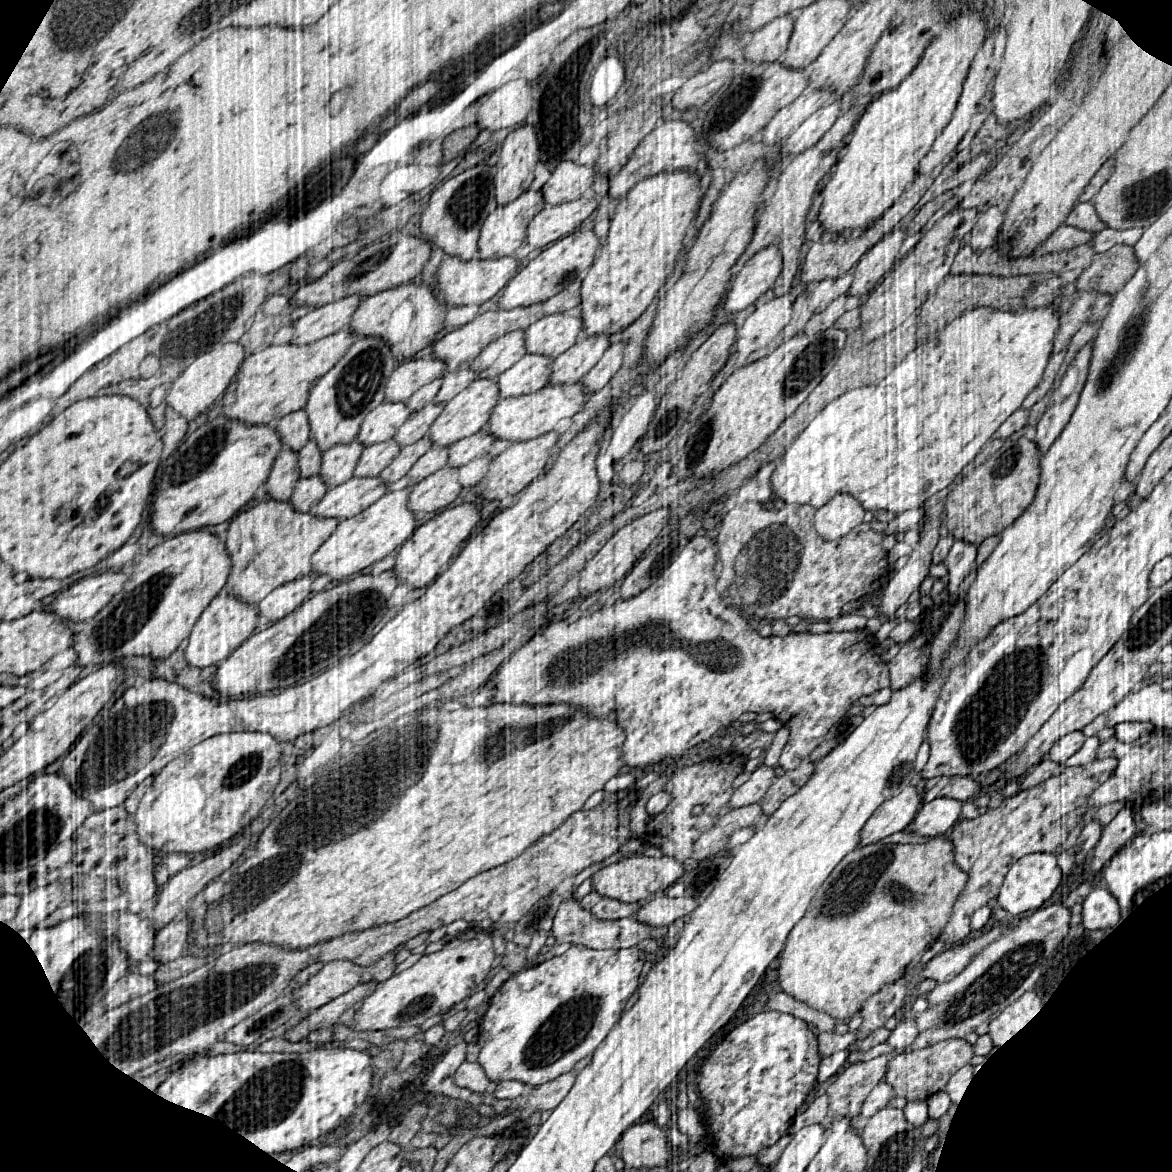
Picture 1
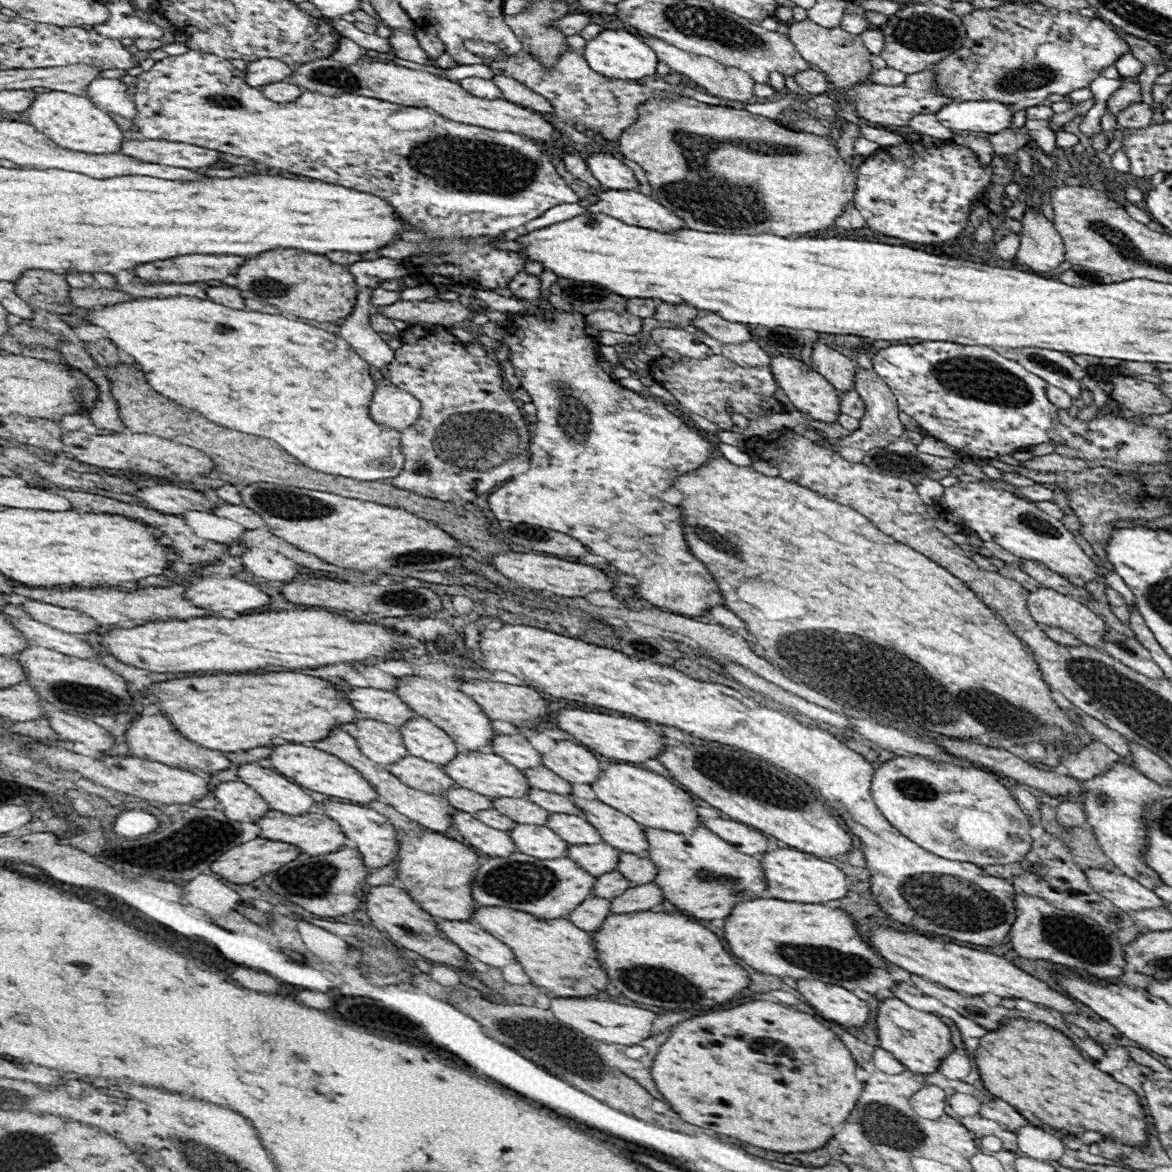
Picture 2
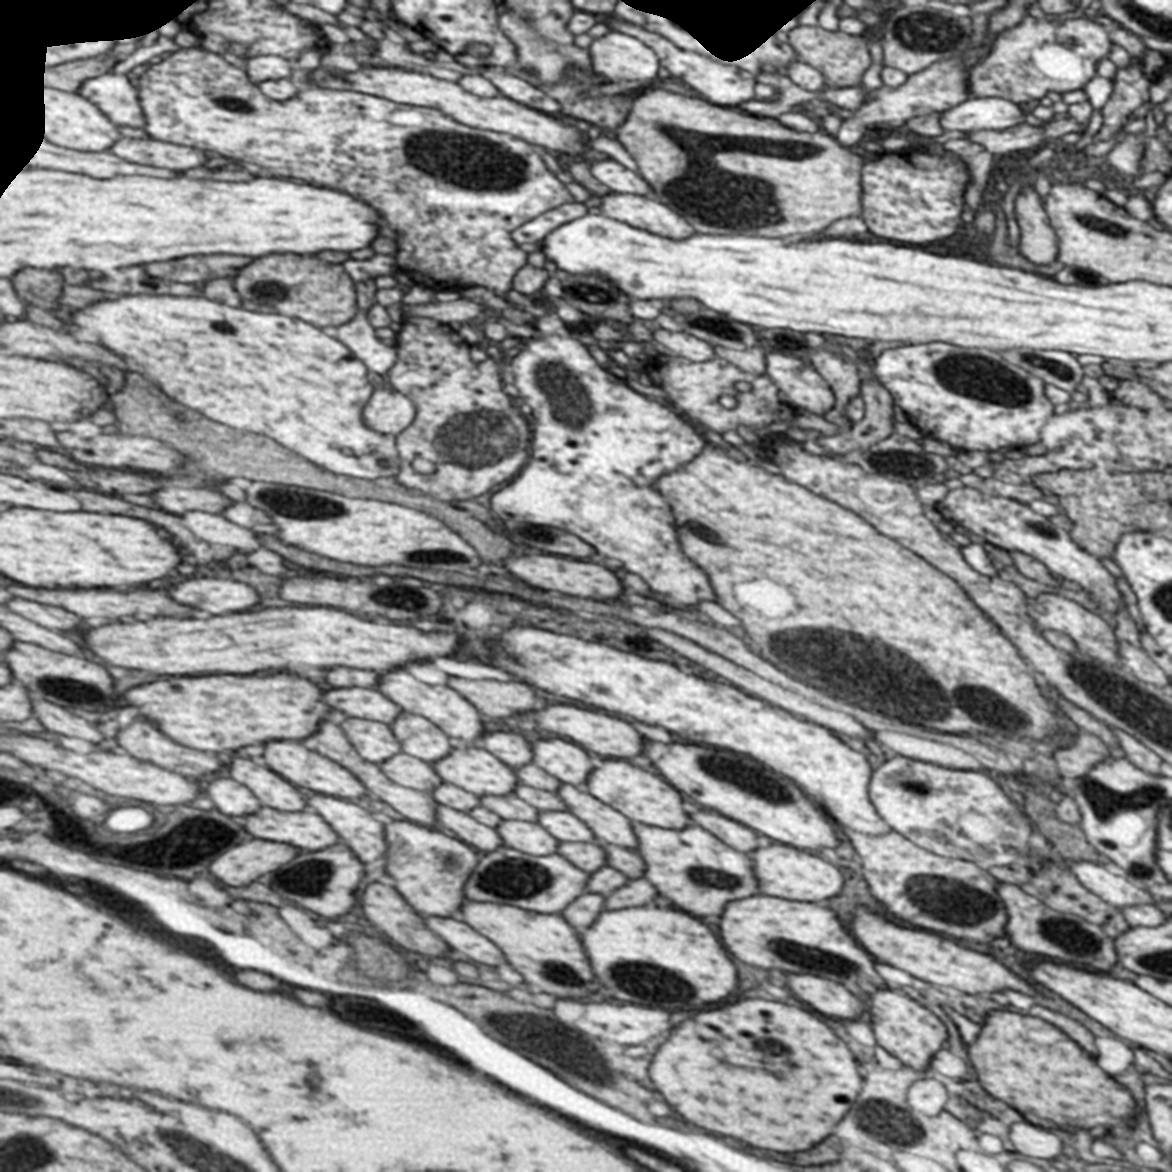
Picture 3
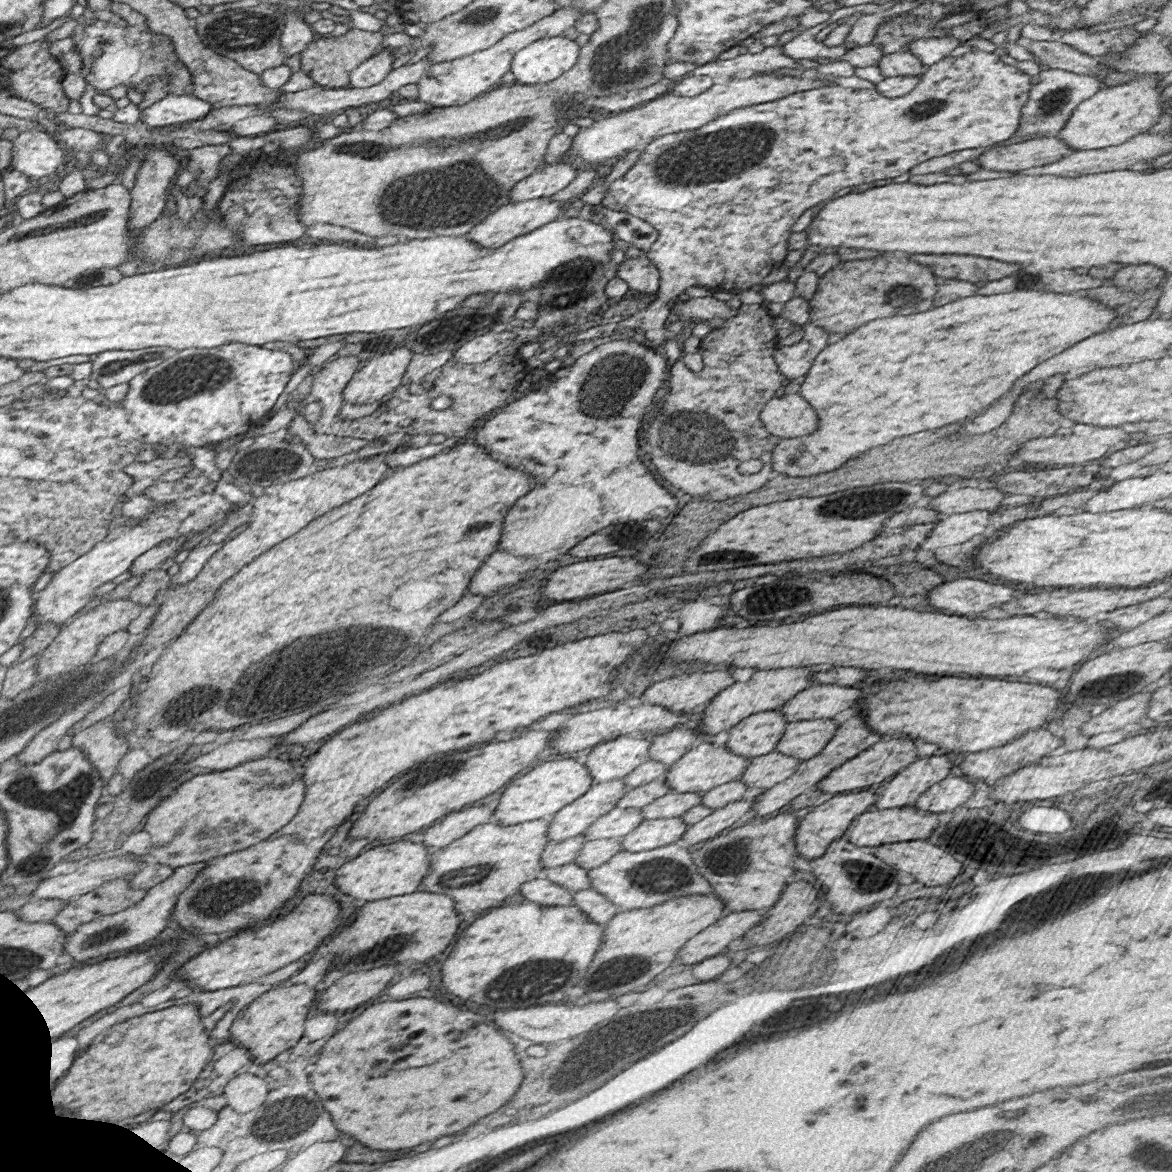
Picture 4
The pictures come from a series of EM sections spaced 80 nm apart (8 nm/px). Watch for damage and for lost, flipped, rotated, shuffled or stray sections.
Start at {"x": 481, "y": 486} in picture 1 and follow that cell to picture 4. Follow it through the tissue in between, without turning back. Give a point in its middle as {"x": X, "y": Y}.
{"x": 683, "y": 693}

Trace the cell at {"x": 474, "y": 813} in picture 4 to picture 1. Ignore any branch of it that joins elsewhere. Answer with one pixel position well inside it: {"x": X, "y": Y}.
{"x": 280, "y": 603}

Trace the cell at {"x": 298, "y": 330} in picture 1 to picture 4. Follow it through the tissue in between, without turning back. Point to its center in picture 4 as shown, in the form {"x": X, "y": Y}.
{"x": 714, "y": 940}

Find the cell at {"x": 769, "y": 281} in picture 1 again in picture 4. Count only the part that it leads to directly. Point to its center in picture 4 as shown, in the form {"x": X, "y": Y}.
{"x": 968, "y": 595}

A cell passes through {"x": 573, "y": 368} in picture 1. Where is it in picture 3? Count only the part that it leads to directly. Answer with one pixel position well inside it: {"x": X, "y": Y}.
{"x": 367, "y": 704}

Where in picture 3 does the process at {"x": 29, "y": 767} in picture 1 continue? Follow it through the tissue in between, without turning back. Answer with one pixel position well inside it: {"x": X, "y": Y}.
{"x": 934, "y": 960}

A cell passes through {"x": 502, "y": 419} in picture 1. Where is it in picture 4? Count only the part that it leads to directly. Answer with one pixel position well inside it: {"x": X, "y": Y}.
{"x": 770, "y": 689}

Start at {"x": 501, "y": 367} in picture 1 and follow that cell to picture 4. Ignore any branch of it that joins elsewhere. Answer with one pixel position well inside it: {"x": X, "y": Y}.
{"x": 765, "y": 772}

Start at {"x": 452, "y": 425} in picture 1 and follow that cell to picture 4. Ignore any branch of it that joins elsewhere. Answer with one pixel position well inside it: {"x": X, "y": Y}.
{"x": 699, "y": 770}

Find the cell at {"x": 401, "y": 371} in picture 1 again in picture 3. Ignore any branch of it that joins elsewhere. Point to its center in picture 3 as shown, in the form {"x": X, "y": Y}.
{"x": 487, "y": 838}

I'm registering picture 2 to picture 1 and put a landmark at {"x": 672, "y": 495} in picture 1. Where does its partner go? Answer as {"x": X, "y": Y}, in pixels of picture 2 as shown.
{"x": 464, "y": 557}

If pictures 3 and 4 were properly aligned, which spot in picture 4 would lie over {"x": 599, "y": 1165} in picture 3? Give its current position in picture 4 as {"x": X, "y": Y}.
{"x": 572, "y": 1165}

